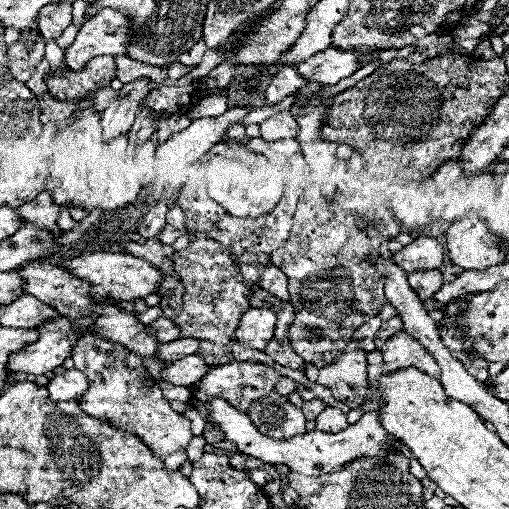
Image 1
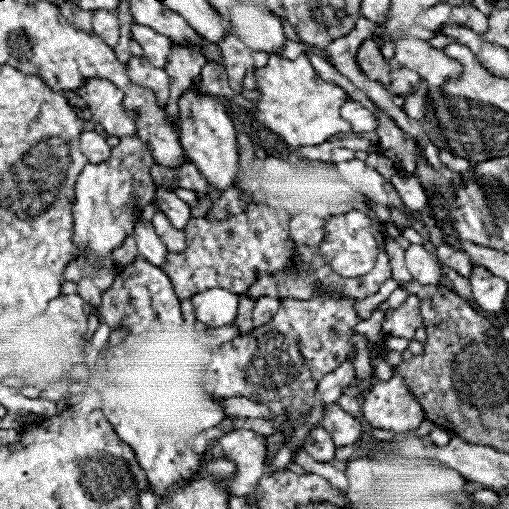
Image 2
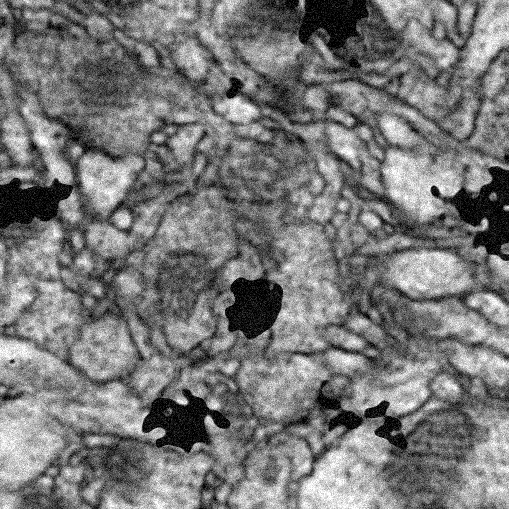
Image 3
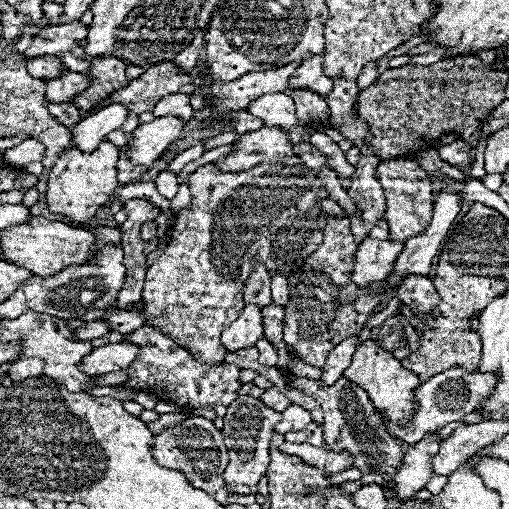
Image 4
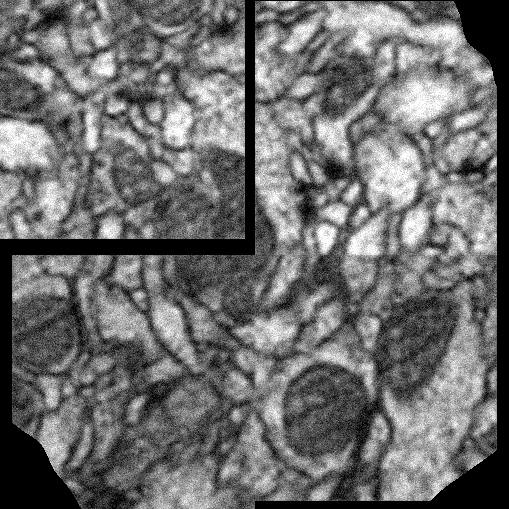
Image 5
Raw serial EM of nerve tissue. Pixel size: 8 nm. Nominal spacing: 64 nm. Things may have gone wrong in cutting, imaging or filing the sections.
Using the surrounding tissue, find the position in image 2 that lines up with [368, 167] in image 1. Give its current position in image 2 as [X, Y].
[418, 364]

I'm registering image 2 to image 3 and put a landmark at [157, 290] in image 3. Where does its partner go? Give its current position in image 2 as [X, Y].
[270, 391]

